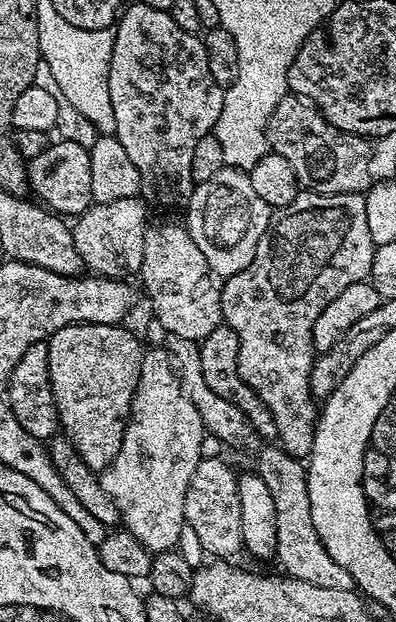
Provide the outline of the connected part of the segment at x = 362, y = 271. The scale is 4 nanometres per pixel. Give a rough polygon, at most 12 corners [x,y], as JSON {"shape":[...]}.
{"shape":[[304,190],[220,288],[279,447],[311,453],[314,322],[371,277],[361,193]]}

